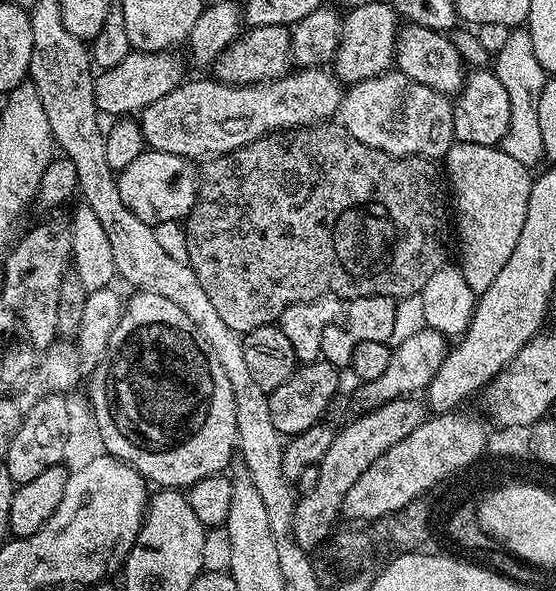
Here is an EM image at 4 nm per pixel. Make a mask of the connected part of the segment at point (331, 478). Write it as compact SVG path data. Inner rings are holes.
M401 398L385 404L375 405L371 410L364 410L357 420L352 420L341 432L337 431L330 442L330 450L326 450L318 465L318 482L314 490L303 493L297 499L292 523L292 537L305 550L315 550L332 536L337 527L336 519L341 519L344 499L350 486L362 478L362 470L370 466L394 446L394 442L402 442L406 434L418 430L426 419L426 404L420 398Z

